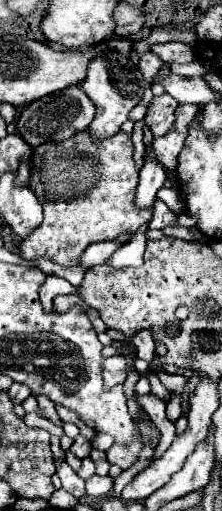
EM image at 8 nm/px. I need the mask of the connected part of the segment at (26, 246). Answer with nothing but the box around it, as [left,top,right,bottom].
[21,131,153,267]

